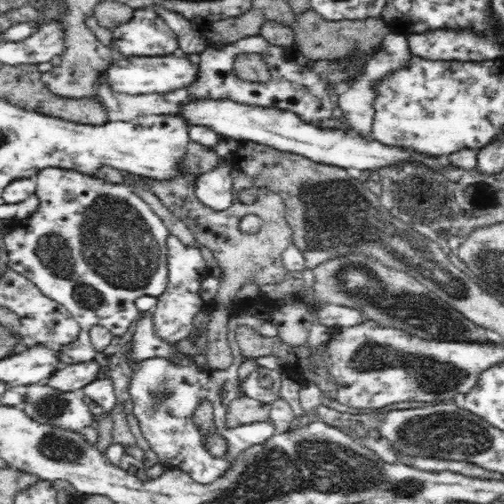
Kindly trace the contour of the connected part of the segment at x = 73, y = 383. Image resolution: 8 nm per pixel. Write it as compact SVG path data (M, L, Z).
M92 359L80 364L68 365L66 368L56 370L46 380L46 385L62 392L72 392L78 388L84 388L86 384L98 379L100 364Z

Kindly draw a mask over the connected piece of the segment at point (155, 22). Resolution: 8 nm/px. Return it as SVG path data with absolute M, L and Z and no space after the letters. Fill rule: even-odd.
M150 8L134 9L128 22L112 28L111 48L117 57L183 54L176 33Z

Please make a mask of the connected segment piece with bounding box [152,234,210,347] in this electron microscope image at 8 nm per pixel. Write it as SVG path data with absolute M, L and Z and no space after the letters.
M170 235L166 240L167 246L167 267L169 271L169 282L166 291L158 296L158 302L152 310L152 322L155 328L155 335L174 347L178 340L187 338L189 332L194 329L194 316L205 306L200 295L202 282L210 276L200 249L184 245L177 236Z

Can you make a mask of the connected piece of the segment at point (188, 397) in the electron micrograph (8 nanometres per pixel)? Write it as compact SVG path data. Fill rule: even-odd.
M242 314L231 315L229 318L229 344L233 352L233 363L224 370L214 370L212 367L198 367L192 355L186 355L176 350L177 363L162 358L154 357L140 361L132 371L130 378L129 393L132 399L132 414L140 423L140 430L149 442L151 450L156 453L159 463L166 468L178 467L188 473L200 484L210 484L220 478L229 468L237 456L252 445L264 444L266 440L273 437L274 431L272 419L243 426L227 427L227 406L236 396L236 385L238 384L238 367L245 357L235 339L235 328L240 325L248 326L261 334L276 336L278 329L272 322L262 321L260 317ZM208 399L212 403L213 415L215 416L216 433L226 441L226 452L221 456L214 456L206 447L206 441L194 425L195 410L200 401Z

